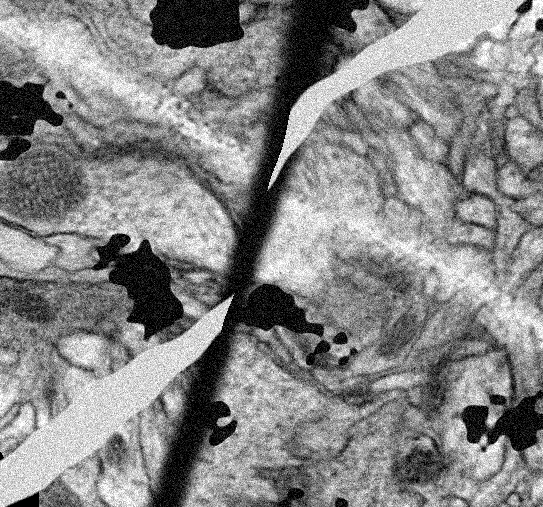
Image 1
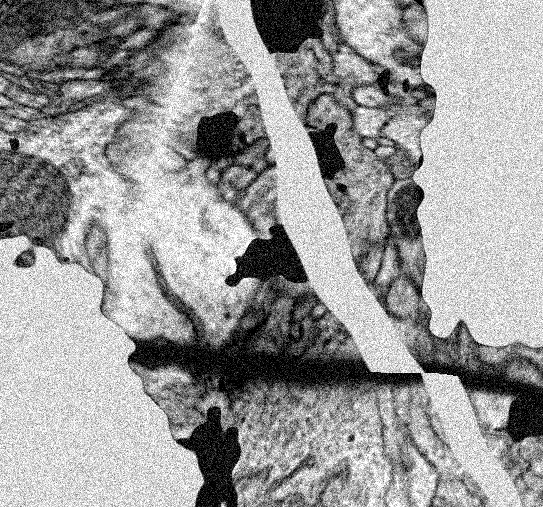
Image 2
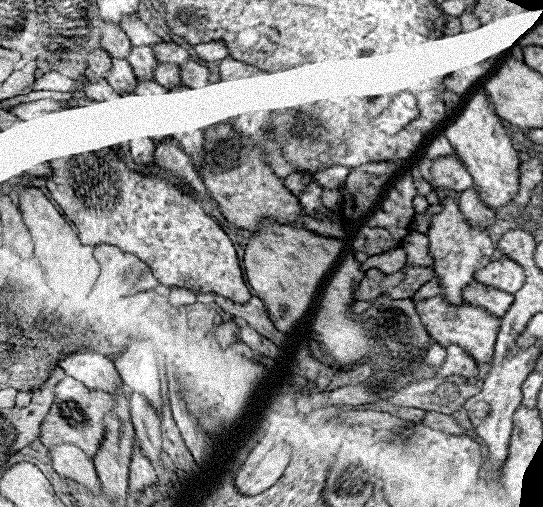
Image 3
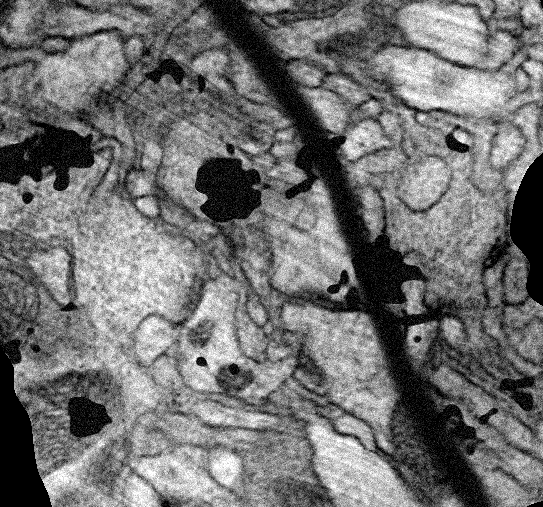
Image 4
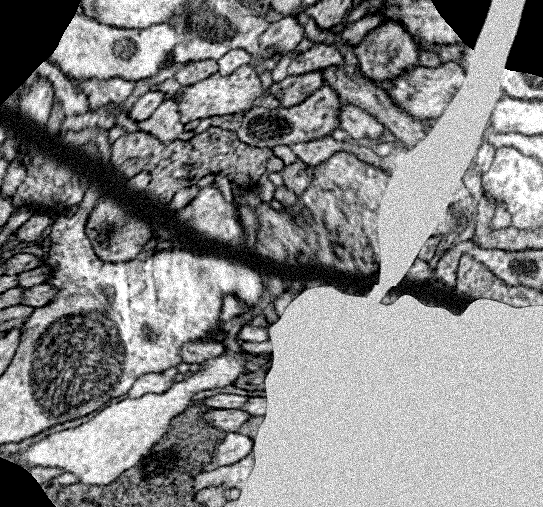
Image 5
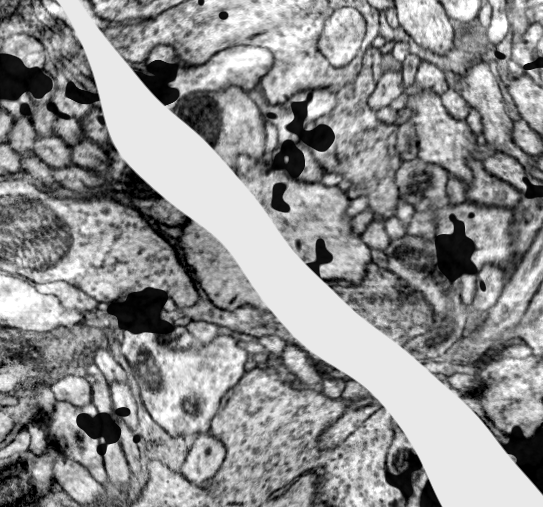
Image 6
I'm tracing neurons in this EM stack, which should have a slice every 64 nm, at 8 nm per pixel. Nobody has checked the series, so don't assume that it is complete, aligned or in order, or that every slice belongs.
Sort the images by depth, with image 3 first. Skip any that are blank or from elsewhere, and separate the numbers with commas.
3, 1, 6, 4, 5, 2

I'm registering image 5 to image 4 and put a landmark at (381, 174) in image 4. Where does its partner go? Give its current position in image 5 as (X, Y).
(132, 161)

